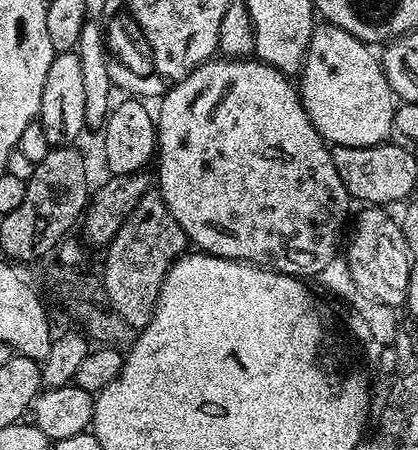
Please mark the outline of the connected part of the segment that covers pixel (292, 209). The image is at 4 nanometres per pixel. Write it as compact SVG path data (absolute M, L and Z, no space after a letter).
M213 56L203 62L198 68L190 72L181 82L169 88L167 94L159 99L160 114L155 115L156 144L158 147L158 162L160 158L160 187L158 193L170 208L174 220L183 228L189 243L197 251L213 254L219 258L238 258L241 262L263 264L268 268L275 268L285 274L297 276L319 275L320 270L326 268L330 260L337 257L340 246L340 237L345 237L344 221L349 221L348 202L350 195L332 159L329 143L321 138L320 133L308 118L304 110L304 103L295 85L290 83L289 75L275 70L270 64L251 57L230 58L227 56Z

